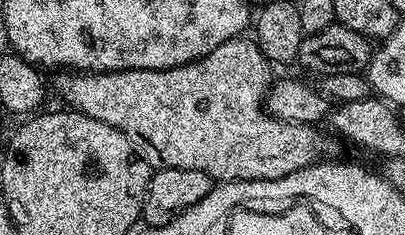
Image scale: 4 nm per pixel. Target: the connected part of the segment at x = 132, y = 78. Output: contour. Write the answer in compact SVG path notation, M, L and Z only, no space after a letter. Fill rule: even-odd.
M240 35L221 43L221 47L213 47L211 53L204 57L198 57L195 61L185 63L181 67L172 69L130 69L129 71L117 71L116 73L81 73L78 71L63 71L58 74L55 85L59 88L59 93L68 101L70 108L76 113L84 113L101 123L109 123L117 131L124 133L131 144L135 147L135 152L151 166L152 170L172 169L181 167L185 171L205 171L205 175L211 177L212 182L222 183L225 181L276 181L285 175L289 175L298 169L304 169L310 165L322 162L328 156L331 149L331 141L313 125L298 125L292 121L278 121L272 117L265 108L267 93L273 84L271 77L272 62L259 50L259 42L247 35Z

